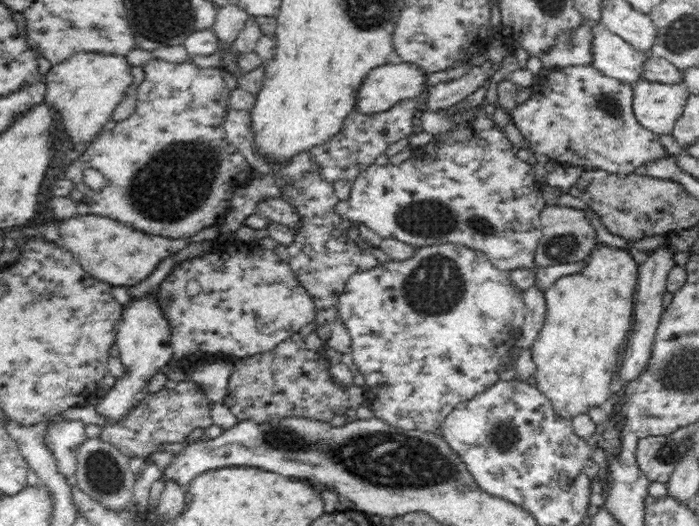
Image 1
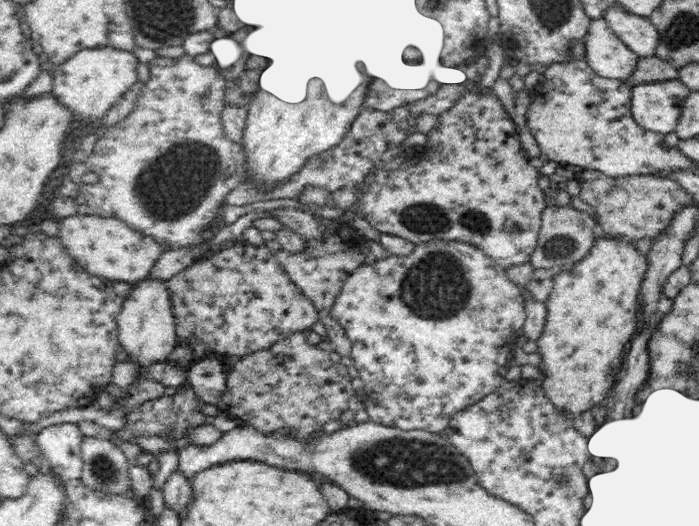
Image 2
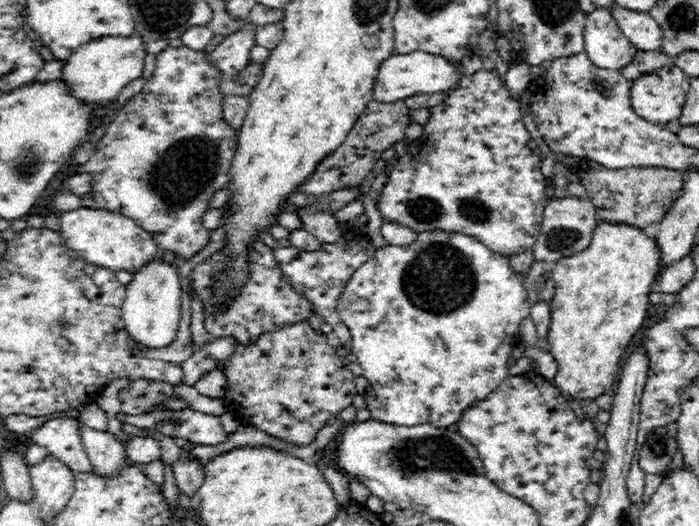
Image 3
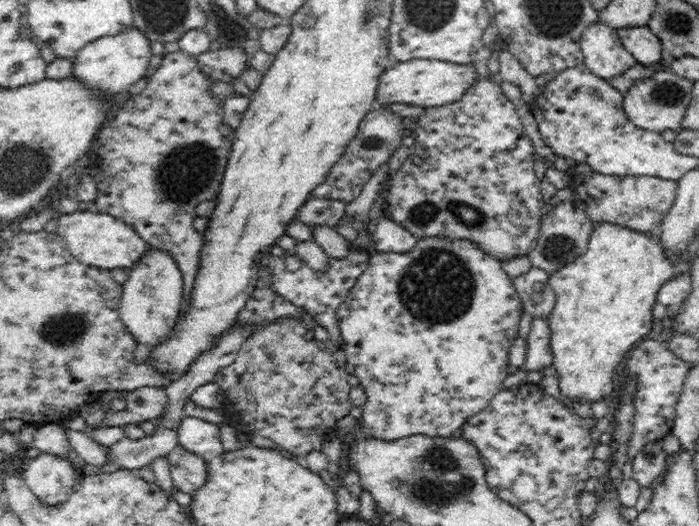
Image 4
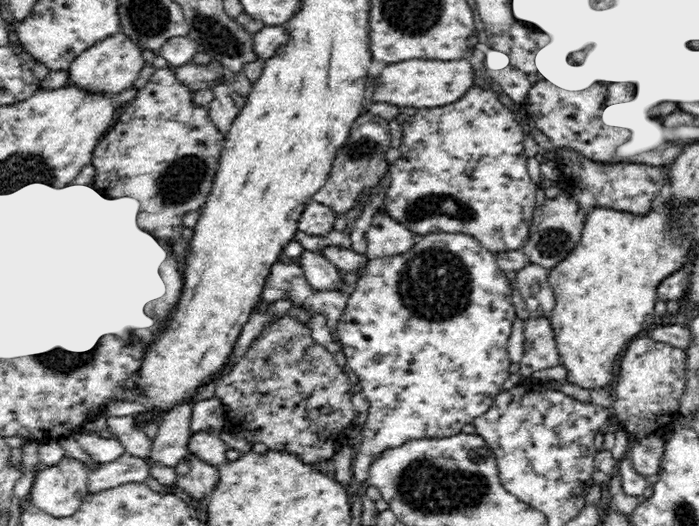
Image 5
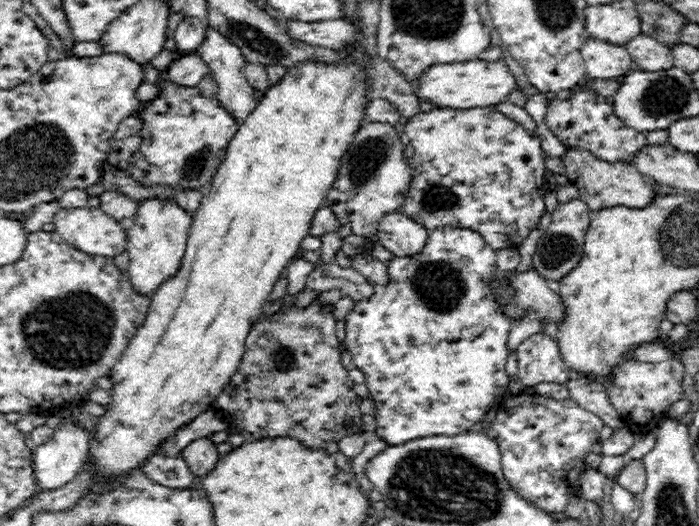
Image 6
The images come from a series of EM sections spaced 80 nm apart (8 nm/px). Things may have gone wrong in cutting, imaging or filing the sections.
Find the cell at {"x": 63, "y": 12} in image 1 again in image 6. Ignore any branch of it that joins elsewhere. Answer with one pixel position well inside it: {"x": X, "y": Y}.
{"x": 89, "y": 9}

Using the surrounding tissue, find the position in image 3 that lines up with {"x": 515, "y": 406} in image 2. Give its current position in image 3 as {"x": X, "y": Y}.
{"x": 519, "y": 398}

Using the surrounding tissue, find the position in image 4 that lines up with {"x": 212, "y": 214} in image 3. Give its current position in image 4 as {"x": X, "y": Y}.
{"x": 209, "y": 220}

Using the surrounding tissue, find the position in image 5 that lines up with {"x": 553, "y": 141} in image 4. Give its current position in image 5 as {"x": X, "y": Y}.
{"x": 543, "y": 135}

